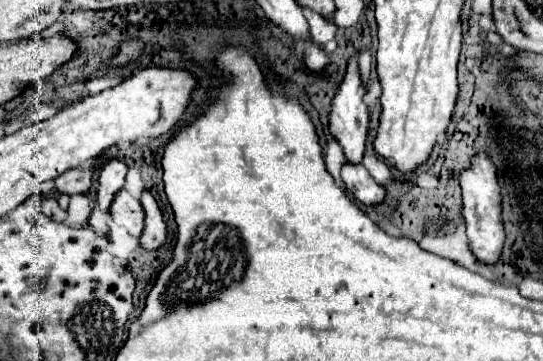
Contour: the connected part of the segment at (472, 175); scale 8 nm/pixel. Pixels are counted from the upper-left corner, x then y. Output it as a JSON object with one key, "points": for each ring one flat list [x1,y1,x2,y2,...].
{"points":[[481,152,471,160,471,166,461,172,461,188,463,188,463,218,467,222,467,238,469,248,477,256,479,262,493,264,501,256,505,232,501,224,501,198,499,198,499,184,497,184,497,172,493,168,493,162]]}

